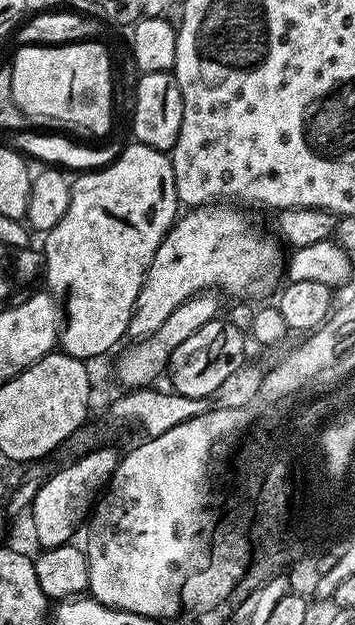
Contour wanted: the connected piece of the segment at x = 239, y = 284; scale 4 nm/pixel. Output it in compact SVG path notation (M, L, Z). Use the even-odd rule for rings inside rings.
M209 203L199 207L189 208L181 212L173 221L171 229L165 233L154 259L150 263L148 273L142 283L142 291L138 291L136 306L128 324L127 336L132 339L149 337L162 322L172 314L182 303L192 297L209 291L229 293L232 299L248 299L251 293L259 291L263 285L272 285L276 276L281 276L282 266L285 264L285 254L280 254L281 246L275 240L263 241L256 234L256 229L240 213L235 213L224 203Z

